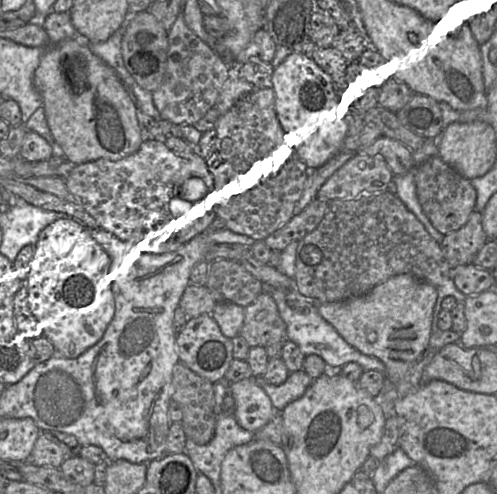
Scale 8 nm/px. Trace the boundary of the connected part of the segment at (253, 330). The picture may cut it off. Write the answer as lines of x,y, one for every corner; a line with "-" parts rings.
262,291
244,308
245,317
239,332
249,347
266,347
287,340
287,327
274,299

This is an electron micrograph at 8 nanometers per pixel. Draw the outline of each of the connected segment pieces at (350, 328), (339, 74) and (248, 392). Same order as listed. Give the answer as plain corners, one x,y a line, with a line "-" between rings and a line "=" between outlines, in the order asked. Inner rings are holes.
400,274
377,284
360,297
340,302
314,302
317,304
321,316
336,329
347,343
365,355
380,359
386,367
385,378
392,383
398,383
411,364
429,347
436,300
437,289
435,286
415,278
411,274
=
309,43
309,51
304,55
311,58
332,80
333,89
340,97
340,93
345,94
345,81
348,63
341,53
334,47
323,49
=
254,377
230,383
228,392
235,400
234,417
243,429
256,432
274,415
274,407

